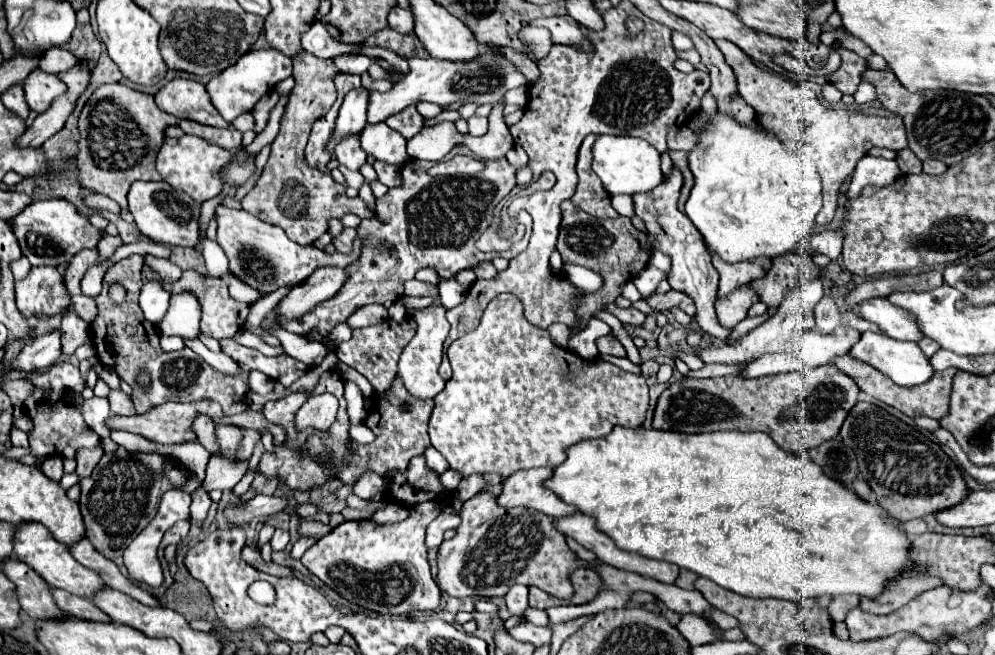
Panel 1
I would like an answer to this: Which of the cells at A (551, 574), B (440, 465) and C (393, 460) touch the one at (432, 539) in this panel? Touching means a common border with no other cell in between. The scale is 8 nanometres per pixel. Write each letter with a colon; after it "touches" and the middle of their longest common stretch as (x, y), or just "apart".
A: touches (459, 522)
B: apart
C: apart

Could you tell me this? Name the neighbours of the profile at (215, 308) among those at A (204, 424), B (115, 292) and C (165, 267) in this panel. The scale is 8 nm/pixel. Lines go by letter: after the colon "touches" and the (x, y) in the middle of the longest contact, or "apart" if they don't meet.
A: apart
B: apart
C: touches (177, 280)

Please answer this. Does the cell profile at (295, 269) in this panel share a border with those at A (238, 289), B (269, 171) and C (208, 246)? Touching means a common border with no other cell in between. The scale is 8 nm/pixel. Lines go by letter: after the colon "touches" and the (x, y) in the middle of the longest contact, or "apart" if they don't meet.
A: touches (244, 281)
B: touches (276, 225)
C: touches (225, 255)

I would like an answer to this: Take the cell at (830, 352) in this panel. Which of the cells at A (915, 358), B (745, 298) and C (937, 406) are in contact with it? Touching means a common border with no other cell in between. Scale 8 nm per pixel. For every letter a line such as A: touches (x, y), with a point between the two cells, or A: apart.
A: touches (853, 344)
B: apart
C: touches (839, 356)

